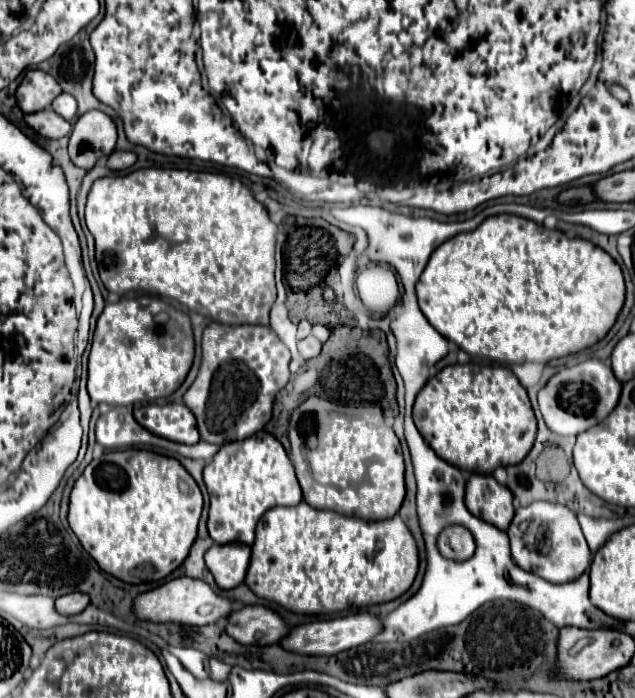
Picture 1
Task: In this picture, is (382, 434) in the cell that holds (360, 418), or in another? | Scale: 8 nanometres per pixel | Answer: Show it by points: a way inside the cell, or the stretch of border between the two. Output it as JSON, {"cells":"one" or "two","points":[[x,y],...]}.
{"cells":"one","points":[[374,420]]}

